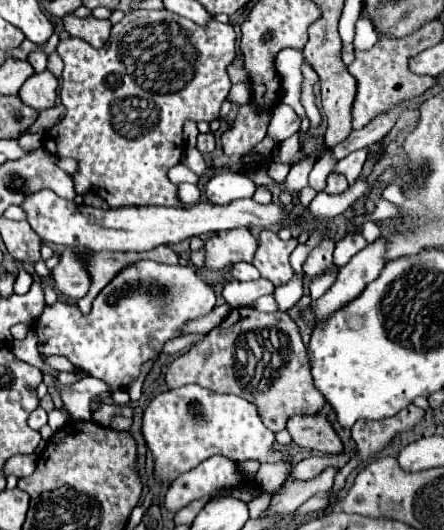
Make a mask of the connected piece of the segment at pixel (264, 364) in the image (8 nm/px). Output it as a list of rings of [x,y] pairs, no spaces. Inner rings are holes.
[[[251,307],[233,309],[221,325],[211,329],[211,337],[207,333],[203,341],[195,343],[169,365],[165,381],[169,389],[197,383],[215,393],[245,397],[249,403],[257,405],[263,423],[275,433],[285,429],[289,417],[317,415],[325,405],[325,399],[313,389],[313,381],[309,381],[309,353],[301,341],[299,327],[283,311],[261,313]],[[239,349],[247,351],[243,365],[237,359]]]

